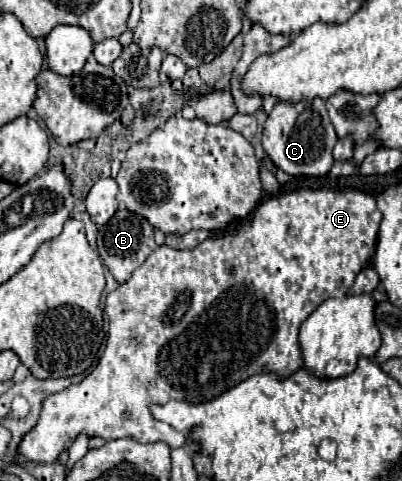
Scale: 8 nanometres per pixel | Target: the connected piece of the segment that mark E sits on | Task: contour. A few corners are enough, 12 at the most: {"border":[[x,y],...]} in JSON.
{"border":[[293,190],[105,300],[97,368],[19,452],[179,448],[149,404],[303,366],[371,260],[371,194]]}

